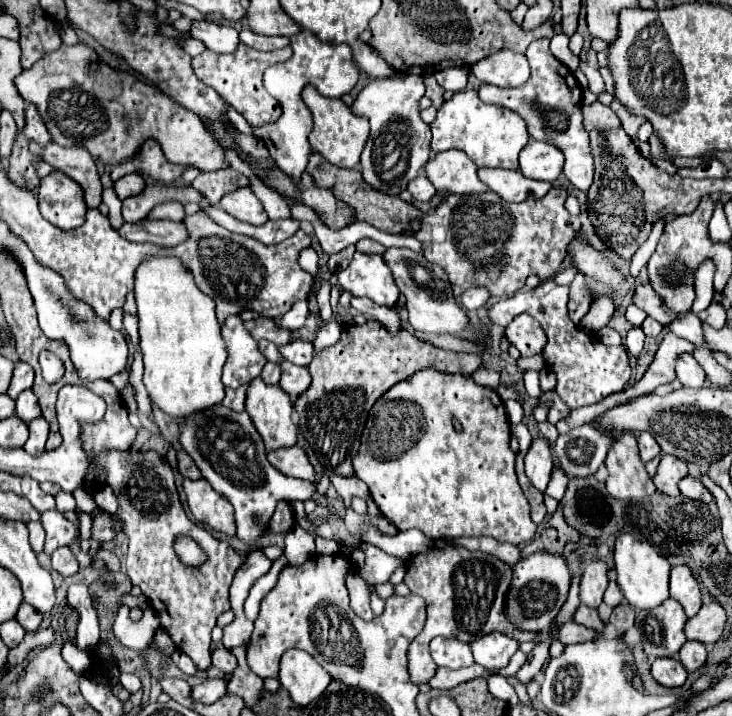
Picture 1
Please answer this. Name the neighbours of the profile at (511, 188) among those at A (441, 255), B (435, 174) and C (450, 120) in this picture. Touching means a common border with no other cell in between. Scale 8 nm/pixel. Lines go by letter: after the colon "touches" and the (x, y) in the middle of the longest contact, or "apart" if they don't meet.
A: touches (523, 200)
B: touches (481, 180)
C: touches (499, 167)

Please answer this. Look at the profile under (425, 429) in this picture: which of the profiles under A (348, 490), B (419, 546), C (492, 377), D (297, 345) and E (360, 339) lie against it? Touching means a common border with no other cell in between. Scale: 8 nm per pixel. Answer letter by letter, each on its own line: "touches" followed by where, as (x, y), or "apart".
A: touches (365, 483)
B: touches (418, 530)
C: touches (481, 384)
D: apart
E: touches (390, 388)

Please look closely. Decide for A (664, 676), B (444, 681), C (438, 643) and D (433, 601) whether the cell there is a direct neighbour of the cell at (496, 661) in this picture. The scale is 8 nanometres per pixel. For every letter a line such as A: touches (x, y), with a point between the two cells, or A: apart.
A: apart
B: touches (484, 667)
C: touches (472, 653)
D: touches (497, 631)

